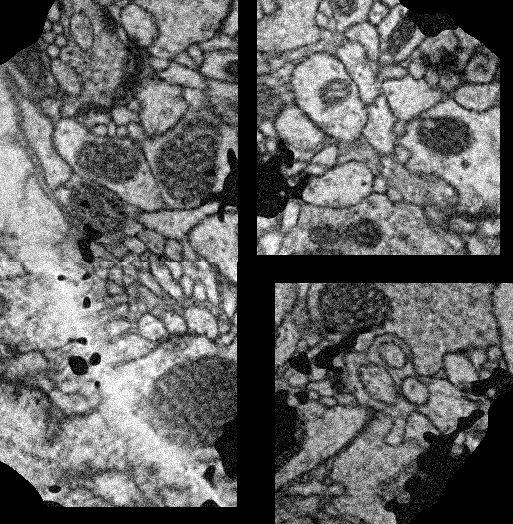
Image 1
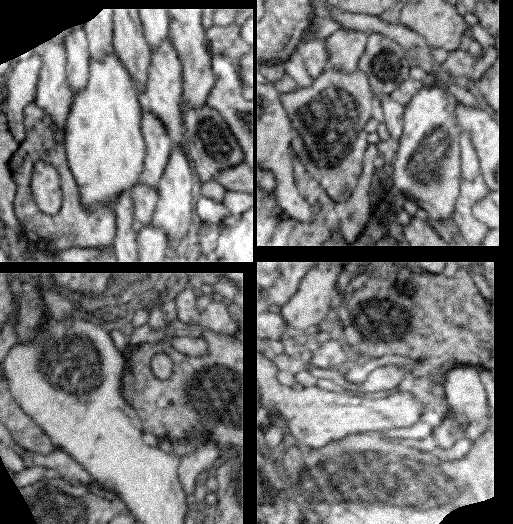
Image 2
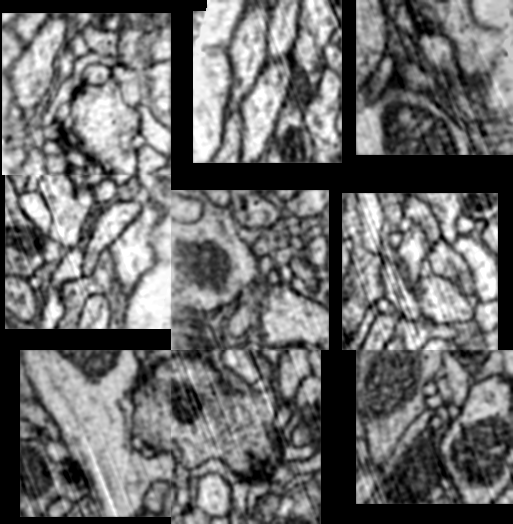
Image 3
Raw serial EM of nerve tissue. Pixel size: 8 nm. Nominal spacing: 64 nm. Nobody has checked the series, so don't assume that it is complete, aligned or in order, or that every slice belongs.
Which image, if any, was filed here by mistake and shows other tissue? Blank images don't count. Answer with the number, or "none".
none

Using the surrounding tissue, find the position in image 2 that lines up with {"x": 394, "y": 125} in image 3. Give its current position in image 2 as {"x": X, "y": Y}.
{"x": 41, "y": 351}

